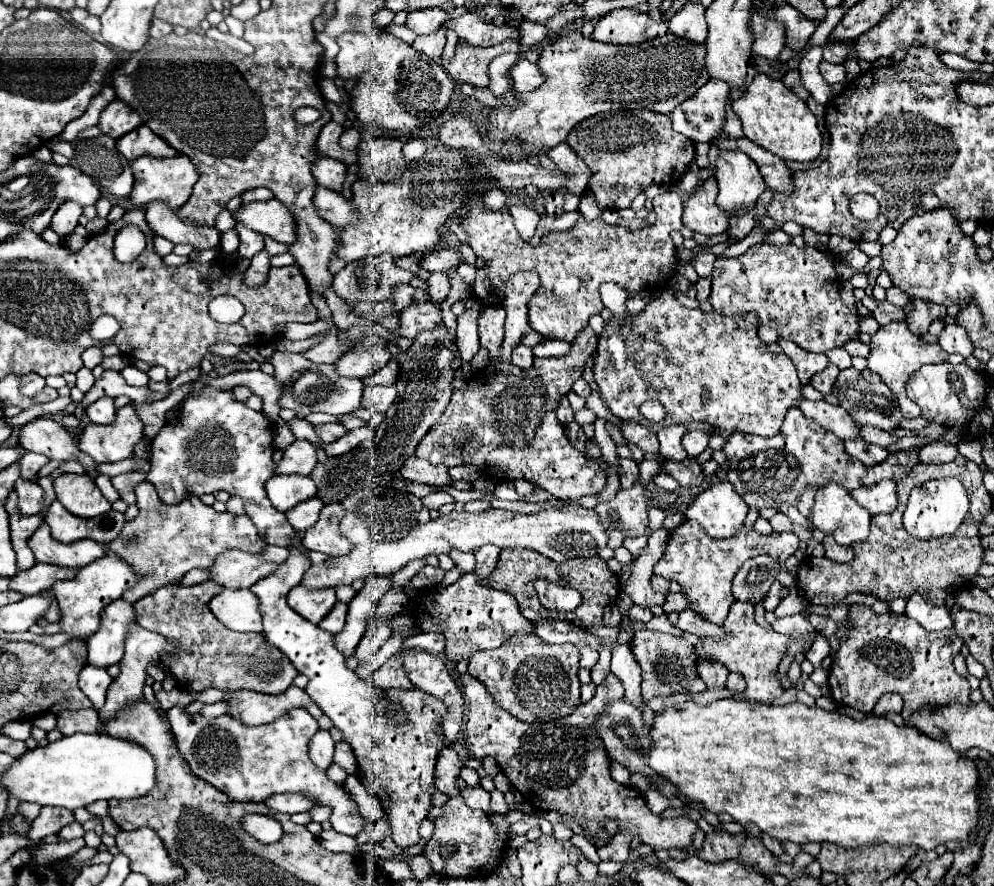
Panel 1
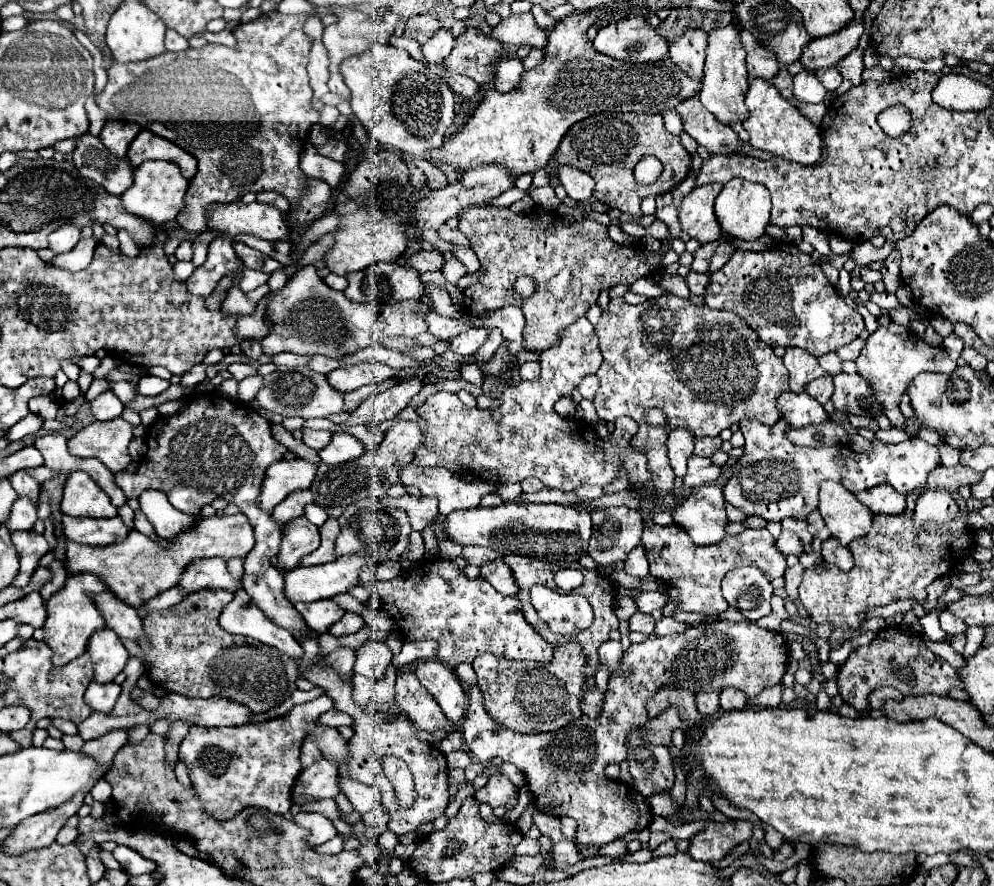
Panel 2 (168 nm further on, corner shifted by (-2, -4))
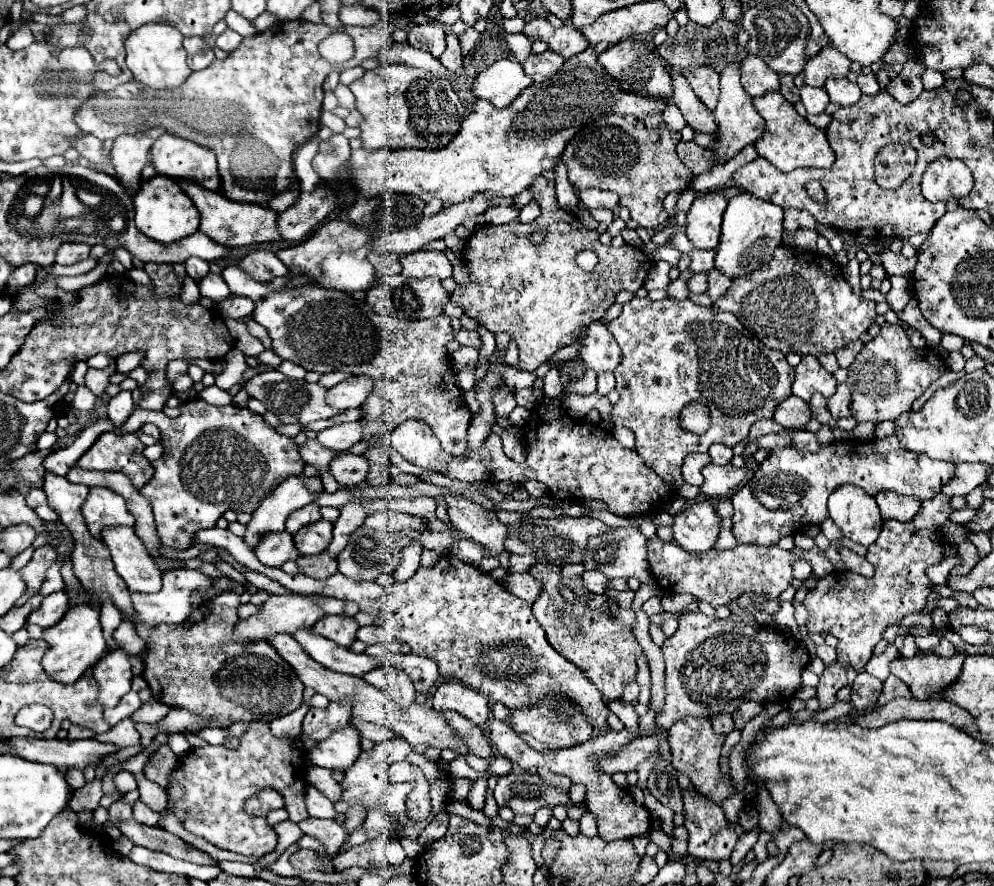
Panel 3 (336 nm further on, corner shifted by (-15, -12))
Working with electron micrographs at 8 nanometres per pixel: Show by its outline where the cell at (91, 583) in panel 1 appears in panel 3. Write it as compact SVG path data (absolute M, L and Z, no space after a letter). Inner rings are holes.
M90 604L70 606L56 626L44 630L44 640L50 644L50 650L42 658L42 666L54 680L64 684L76 682L88 668L92 668L106 654L106 638L102 632L100 614Z

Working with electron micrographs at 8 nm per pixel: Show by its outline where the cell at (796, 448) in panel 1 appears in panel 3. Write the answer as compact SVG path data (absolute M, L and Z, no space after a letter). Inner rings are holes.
M896 434L880 438L876 442L860 442L860 444L858 442L836 442L836 444L828 444L824 448L820 448L814 454L800 452L792 446L774 448L774 450L770 450L768 458L760 464L754 478L746 486L742 486L738 492L734 492L734 496L732 496L732 506L734 506L732 532L740 544L752 542L752 544L770 546L770 544L776 544L782 536L796 534L800 530L800 526L822 524L822 520L828 518L826 500L838 486L852 484L852 486L866 490L868 496L876 496L882 490L892 490L896 494L914 496L924 502L924 500L934 498L942 490L942 486L954 478L954 470L956 468L952 462L930 460L926 454L916 454L916 452L902 448Z

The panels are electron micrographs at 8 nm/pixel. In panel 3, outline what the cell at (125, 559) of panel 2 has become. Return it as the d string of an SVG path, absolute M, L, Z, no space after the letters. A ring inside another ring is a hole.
M288 532L264 534L258 540L254 554L264 566L276 566L276 568L280 568L286 560L294 560L300 556L296 554L296 548L292 546L292 536Z

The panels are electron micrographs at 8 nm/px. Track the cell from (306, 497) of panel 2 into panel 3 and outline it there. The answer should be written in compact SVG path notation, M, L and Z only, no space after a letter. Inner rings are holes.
M318 504L304 506L304 508L296 510L296 512L292 512L292 516L288 516L286 532L288 532L288 534L294 534L294 532L300 530L302 526L312 524L312 522L318 522L318 520L322 520L322 516L320 516L320 506L318 506Z

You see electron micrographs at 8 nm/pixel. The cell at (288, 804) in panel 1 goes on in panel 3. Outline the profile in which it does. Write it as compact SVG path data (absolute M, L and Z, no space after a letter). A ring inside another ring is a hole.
M348 724L344 730L334 732L328 740L310 750L310 762L328 770L346 772L360 754L360 734Z

